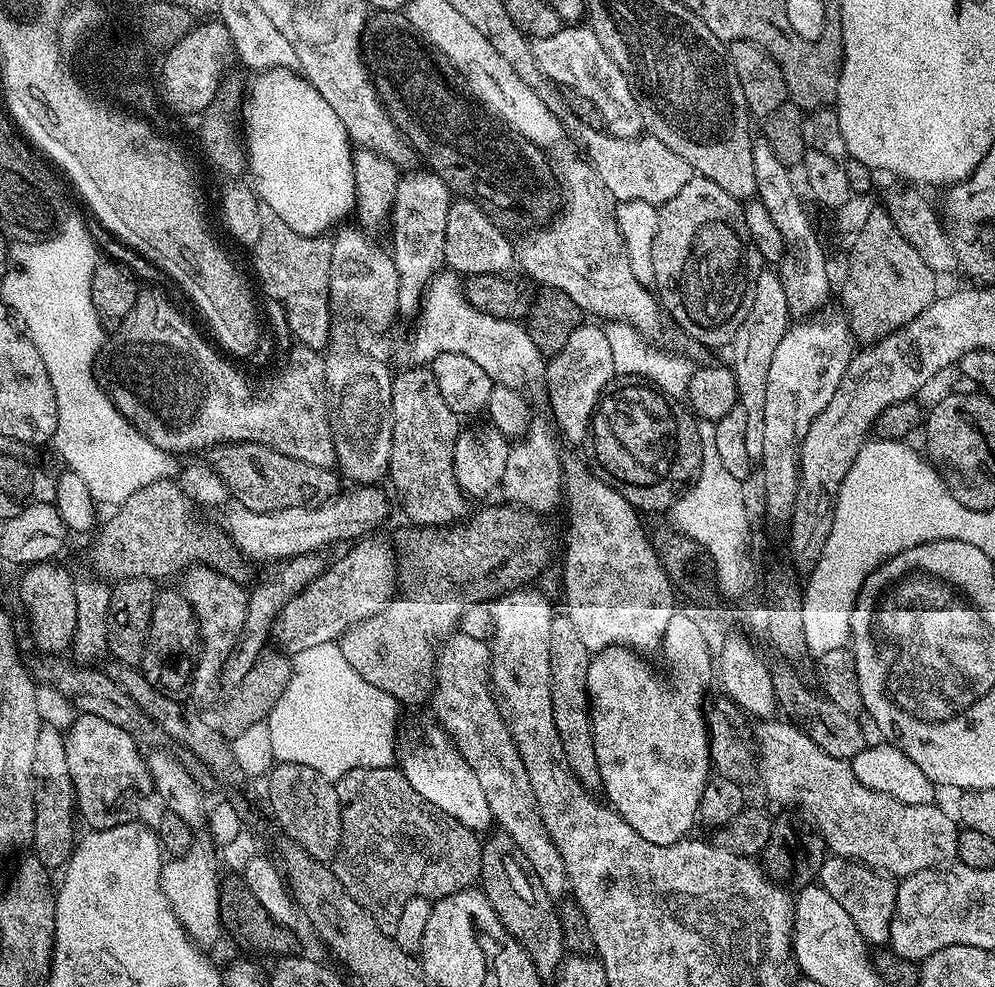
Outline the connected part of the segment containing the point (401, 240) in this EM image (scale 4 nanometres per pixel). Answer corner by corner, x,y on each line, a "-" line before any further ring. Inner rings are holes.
423,170
417,176
401,175
398,182
398,190
394,194
394,204
390,221
392,230
392,244
390,251
392,261
398,270
398,306
400,312
419,313
420,303
424,301
424,291
428,289
428,283
436,277
437,272
445,267
446,257
444,243
446,242
446,214
448,207
452,205
453,193
448,191
446,182
435,176
431,170

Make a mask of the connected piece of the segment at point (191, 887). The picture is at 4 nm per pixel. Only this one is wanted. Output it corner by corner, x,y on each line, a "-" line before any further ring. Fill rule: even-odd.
200,842
193,843
192,849
186,854
169,859
160,869
160,885
162,894
170,902
178,922
186,930
193,944
201,948
211,949
211,944
220,940
222,925
220,922
220,886
221,877
216,877
217,857
212,857
212,852
206,845
-
169,863
169,864
168,864

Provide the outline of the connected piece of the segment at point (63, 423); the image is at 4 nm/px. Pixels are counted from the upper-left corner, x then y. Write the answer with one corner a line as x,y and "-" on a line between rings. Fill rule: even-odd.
71,218
63,221
62,227
57,231
55,236
50,236
46,240
39,240
36,244
13,243
8,250
8,271
3,273
4,280
4,296
3,303
7,304
9,309
18,317
19,323
22,325
23,331
26,333
32,345
38,350
38,354
42,354
42,366
46,366
46,374
50,374
50,386
54,386
54,398
58,402
58,426
56,433
52,435
50,441
51,447
56,447
56,452
65,460
67,471
78,474
78,478
82,478
82,482
86,482
86,490
90,490
93,500
97,505
112,504
111,506
119,506
126,502
126,498
130,498
130,494
134,494
138,490
142,490
142,486
150,486
150,482
158,482
165,479
169,475
168,467
171,466
173,457
165,454
160,448
155,448
153,444
147,440
136,427
121,414
119,410
112,405
112,399
108,397
107,392
100,387
96,373
94,371
100,349
106,339
105,325
102,323
99,314
94,310
94,302
90,294
90,286
94,278
94,270
98,263
96,257
96,244
92,241
92,236
88,233
88,228
80,220
71,220

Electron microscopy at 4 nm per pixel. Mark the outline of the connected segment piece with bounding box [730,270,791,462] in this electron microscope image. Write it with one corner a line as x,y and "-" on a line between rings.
761,271
755,282
754,303
750,313
743,319
742,325
732,336
732,361
730,367
735,374
737,401
746,410
745,447
754,462
759,461
763,449
763,415
766,406
767,375
770,374
771,359
778,348
778,343
790,327
790,315
786,302
785,290
782,288
777,273

